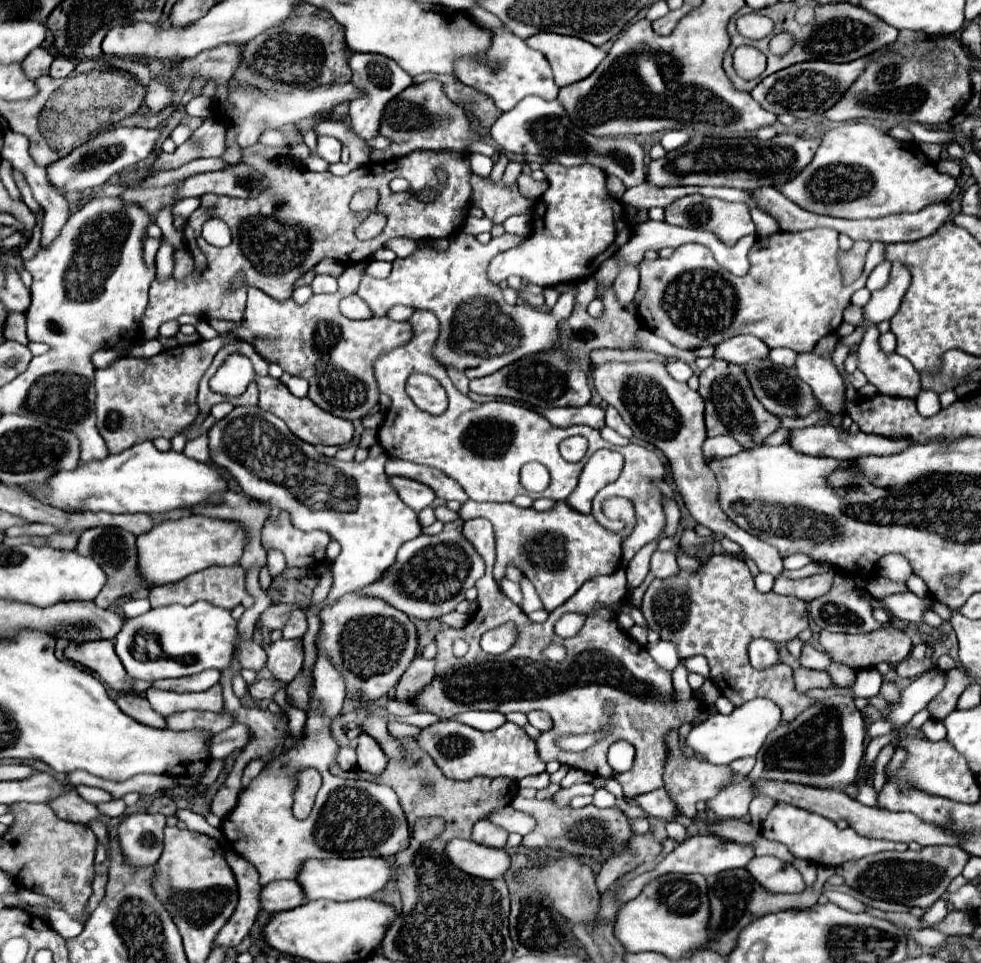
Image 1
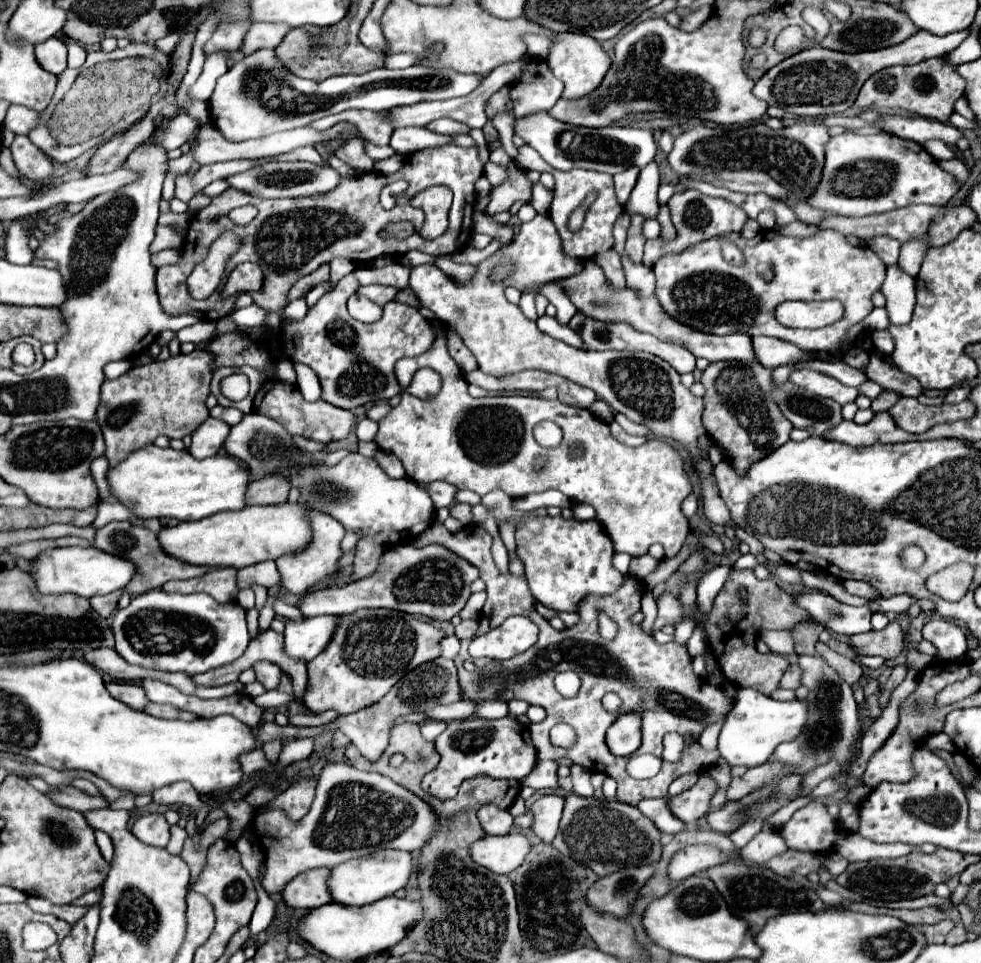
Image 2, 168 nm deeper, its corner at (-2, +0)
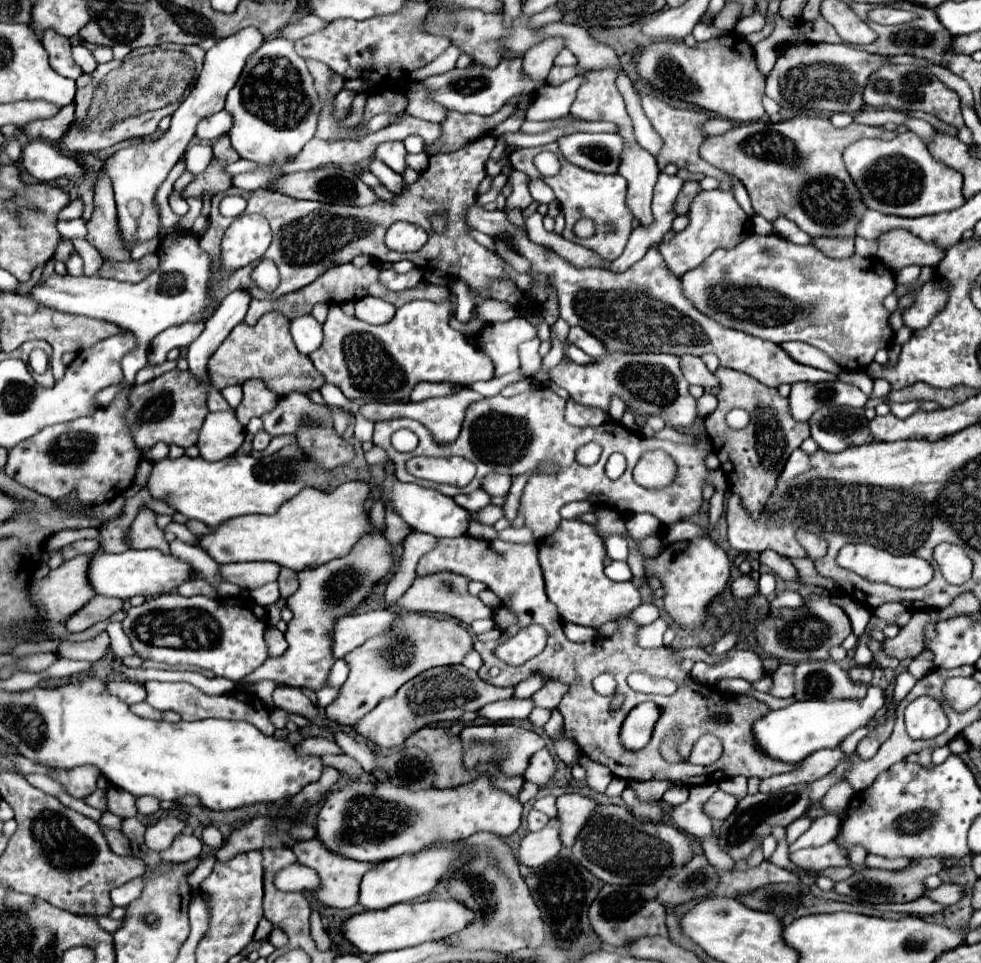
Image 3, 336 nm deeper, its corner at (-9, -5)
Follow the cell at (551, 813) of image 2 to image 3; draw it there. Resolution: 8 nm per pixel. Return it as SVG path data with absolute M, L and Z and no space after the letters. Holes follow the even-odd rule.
M572 793L558 797L556 807L560 819L560 841L564 847L572 847L582 823L586 823L586 815L594 811L596 803L590 801L588 797Z

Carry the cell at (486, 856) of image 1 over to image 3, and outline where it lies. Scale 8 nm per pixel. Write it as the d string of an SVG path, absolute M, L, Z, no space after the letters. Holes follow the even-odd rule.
M550 819L548 825L536 833L528 833L518 847L518 863L526 867L540 867L550 861L562 849L558 839L558 819Z

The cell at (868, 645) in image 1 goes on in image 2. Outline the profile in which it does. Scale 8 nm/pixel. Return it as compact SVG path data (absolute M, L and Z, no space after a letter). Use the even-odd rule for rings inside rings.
M891 622L885 630L871 630L851 636L851 646L857 656L881 656L885 660L897 658L905 650L905 634L899 624Z

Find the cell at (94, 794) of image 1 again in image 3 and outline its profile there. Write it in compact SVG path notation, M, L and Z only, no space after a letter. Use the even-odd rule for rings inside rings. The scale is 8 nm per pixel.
M74 767L60 775L60 783L66 787L66 791L72 797L84 799L96 791L98 777L100 777L100 771L96 767Z

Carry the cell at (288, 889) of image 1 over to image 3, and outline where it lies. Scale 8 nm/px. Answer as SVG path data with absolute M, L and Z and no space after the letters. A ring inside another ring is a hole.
M318 839L310 841L300 841L292 847L294 853L300 853L300 863L302 865L318 865L318 877L320 877L320 887L312 891L314 899L324 905L324 907L334 907L334 909L348 909L358 903L358 883L364 875L366 869L370 869L370 863L358 863L352 859L342 859L340 855L332 855Z

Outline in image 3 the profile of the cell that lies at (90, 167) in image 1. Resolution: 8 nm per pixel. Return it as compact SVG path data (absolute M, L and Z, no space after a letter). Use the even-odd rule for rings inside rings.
M218 111L206 119L202 119L196 127L196 137L200 141L214 141L218 137L222 137L224 133L228 133L232 127L232 119L226 111Z

